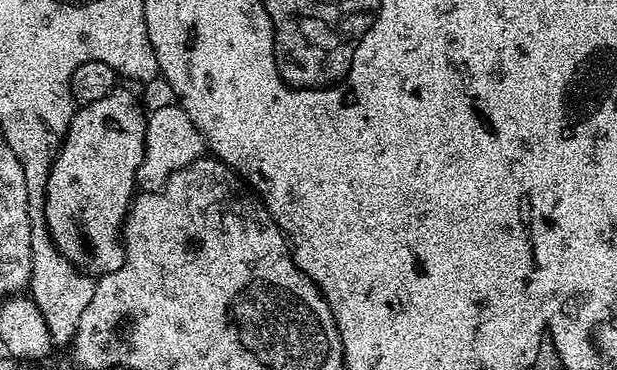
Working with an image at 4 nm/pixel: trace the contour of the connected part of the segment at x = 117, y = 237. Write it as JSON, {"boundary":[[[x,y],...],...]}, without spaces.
{"boundary":[[[123,87],[74,114],[51,173],[43,214],[59,253],[88,275],[112,273],[123,266],[123,223],[137,193],[137,167],[145,155],[145,109]]]}

